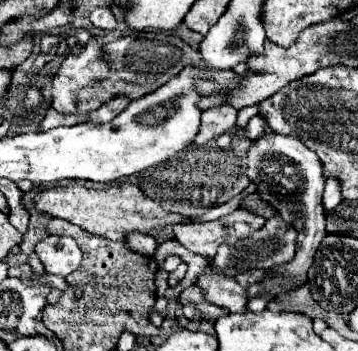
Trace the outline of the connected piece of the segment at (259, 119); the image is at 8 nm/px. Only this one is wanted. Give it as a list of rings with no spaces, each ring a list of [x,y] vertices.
[[[253,116],[251,122],[249,122],[249,126],[247,126],[247,130],[237,128],[237,132],[241,136],[249,138],[249,140],[255,140],[257,136],[261,136],[261,132],[265,132],[265,120],[263,120],[263,116]]]

